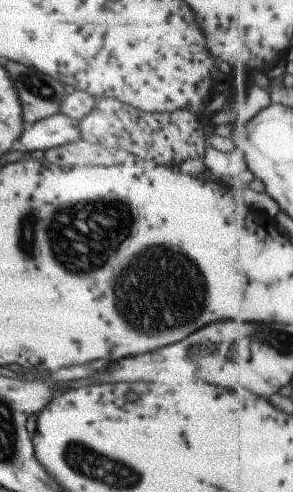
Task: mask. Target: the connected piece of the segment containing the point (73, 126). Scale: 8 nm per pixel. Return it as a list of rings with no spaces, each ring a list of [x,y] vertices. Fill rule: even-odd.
[[[55,113],[29,126],[25,124],[19,142],[27,150],[46,151],[77,139],[79,139],[78,121],[63,113]]]

